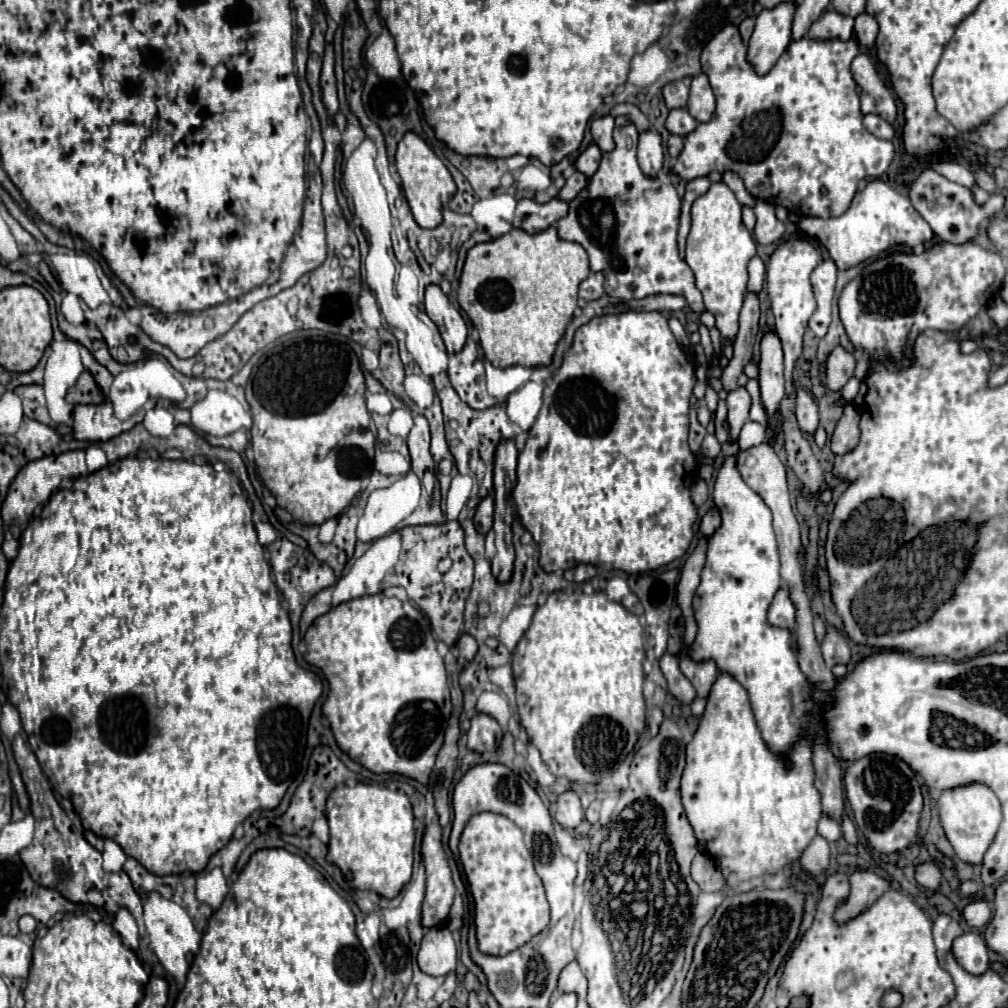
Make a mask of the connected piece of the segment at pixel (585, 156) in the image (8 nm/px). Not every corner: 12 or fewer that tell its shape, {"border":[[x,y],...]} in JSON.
{"border":[[592,143],[578,159],[576,169],[586,177],[596,173],[602,151]]}

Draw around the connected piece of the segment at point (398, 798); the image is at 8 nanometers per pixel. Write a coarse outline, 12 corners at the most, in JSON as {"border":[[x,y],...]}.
{"border":[[358,783],[326,803],[326,861],[394,899],[412,875],[404,793]]}

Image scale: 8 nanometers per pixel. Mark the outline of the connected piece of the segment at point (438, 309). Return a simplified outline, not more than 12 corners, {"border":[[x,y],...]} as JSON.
{"border":[[428,285],[424,305],[444,345],[458,353],[466,323],[438,285]]}

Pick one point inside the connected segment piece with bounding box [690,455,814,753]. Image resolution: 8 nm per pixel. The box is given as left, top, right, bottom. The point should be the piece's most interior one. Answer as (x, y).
(742, 572)

